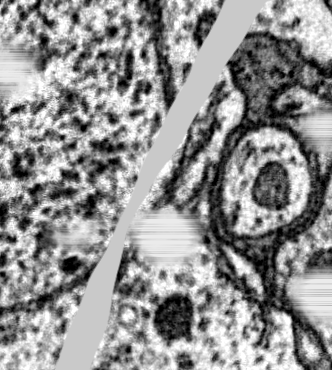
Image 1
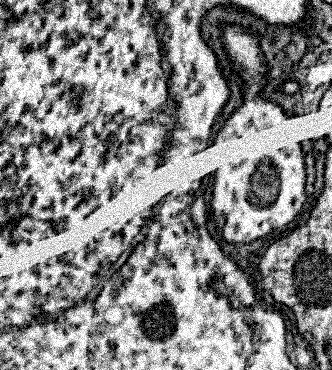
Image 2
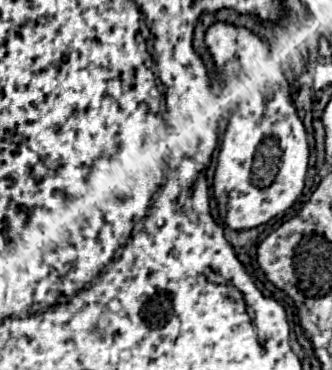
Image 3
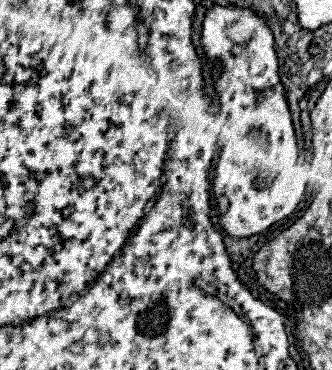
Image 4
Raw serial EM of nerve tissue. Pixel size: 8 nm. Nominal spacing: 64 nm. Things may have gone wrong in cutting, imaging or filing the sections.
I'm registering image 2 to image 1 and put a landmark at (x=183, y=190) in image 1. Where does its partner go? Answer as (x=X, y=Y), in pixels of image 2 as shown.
(x=179, y=195)

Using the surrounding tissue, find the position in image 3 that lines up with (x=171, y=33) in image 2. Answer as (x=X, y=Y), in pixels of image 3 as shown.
(x=169, y=47)

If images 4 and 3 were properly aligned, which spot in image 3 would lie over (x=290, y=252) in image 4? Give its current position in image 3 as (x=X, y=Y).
(x=291, y=245)

